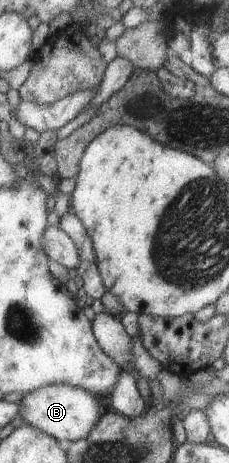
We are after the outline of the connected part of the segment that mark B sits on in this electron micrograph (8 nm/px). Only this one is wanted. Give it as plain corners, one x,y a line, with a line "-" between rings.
60,383
29,392
23,396
19,404
18,414
21,415
22,423
45,432
63,445
87,437
102,414
100,400
97,396
80,387

